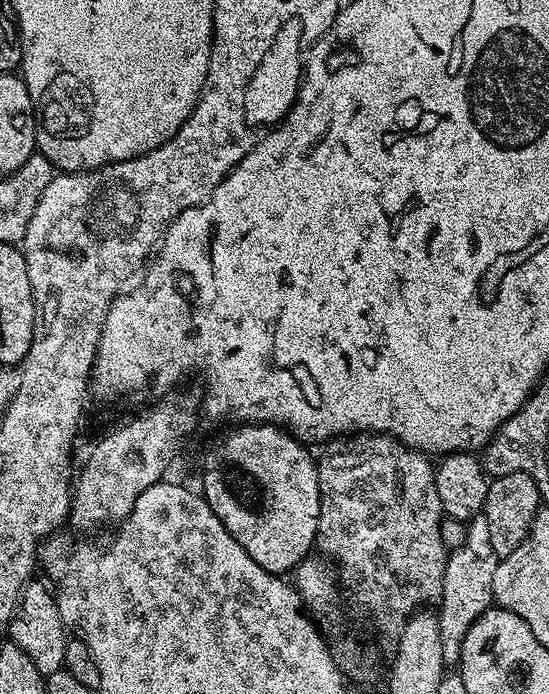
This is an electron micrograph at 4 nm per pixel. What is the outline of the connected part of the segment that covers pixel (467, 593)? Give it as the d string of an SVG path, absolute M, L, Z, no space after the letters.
M483 514L476 516L466 524L465 544L458 546L450 552L446 562L446 570L442 578L442 594L438 601L438 619L440 621L440 637L442 638L442 658L445 665L456 666L460 662L460 643L466 636L466 630L488 608L493 607L492 583L494 582L494 570L498 563L498 557L494 554L494 546L490 546L490 530L486 526L486 518Z

